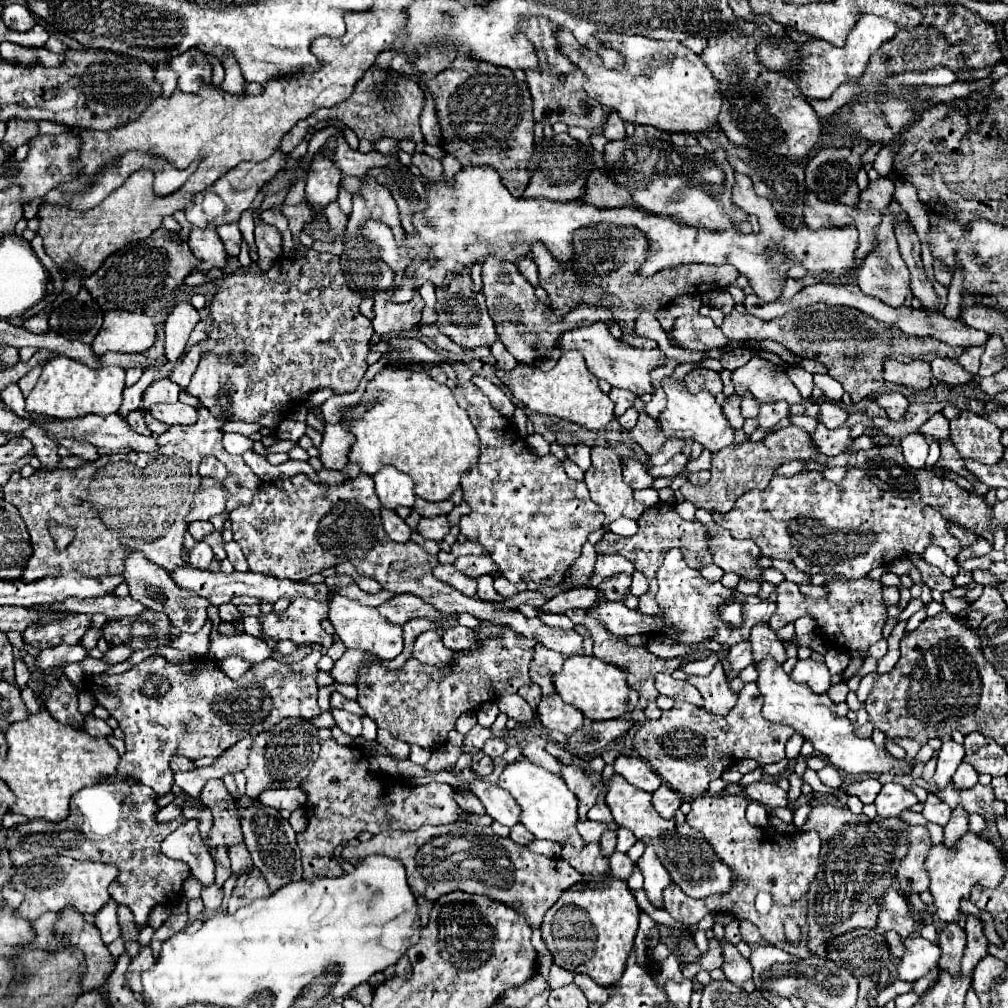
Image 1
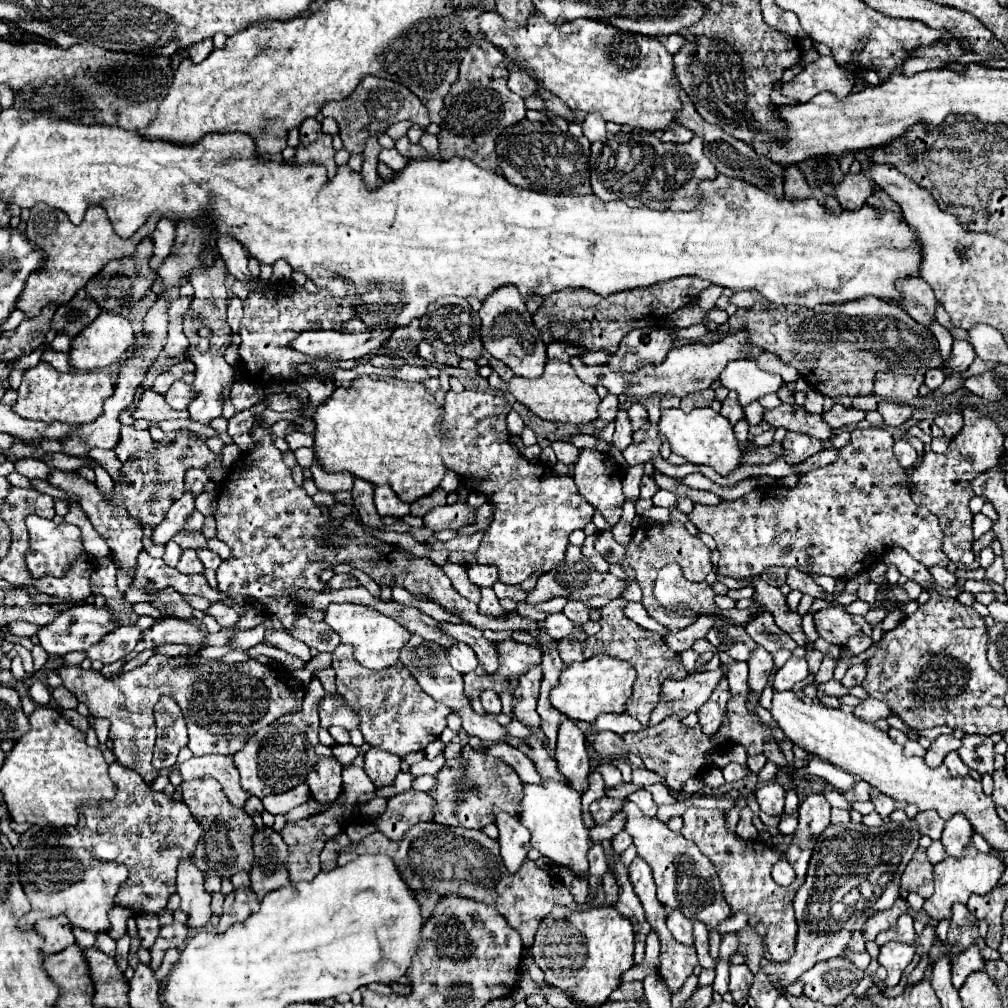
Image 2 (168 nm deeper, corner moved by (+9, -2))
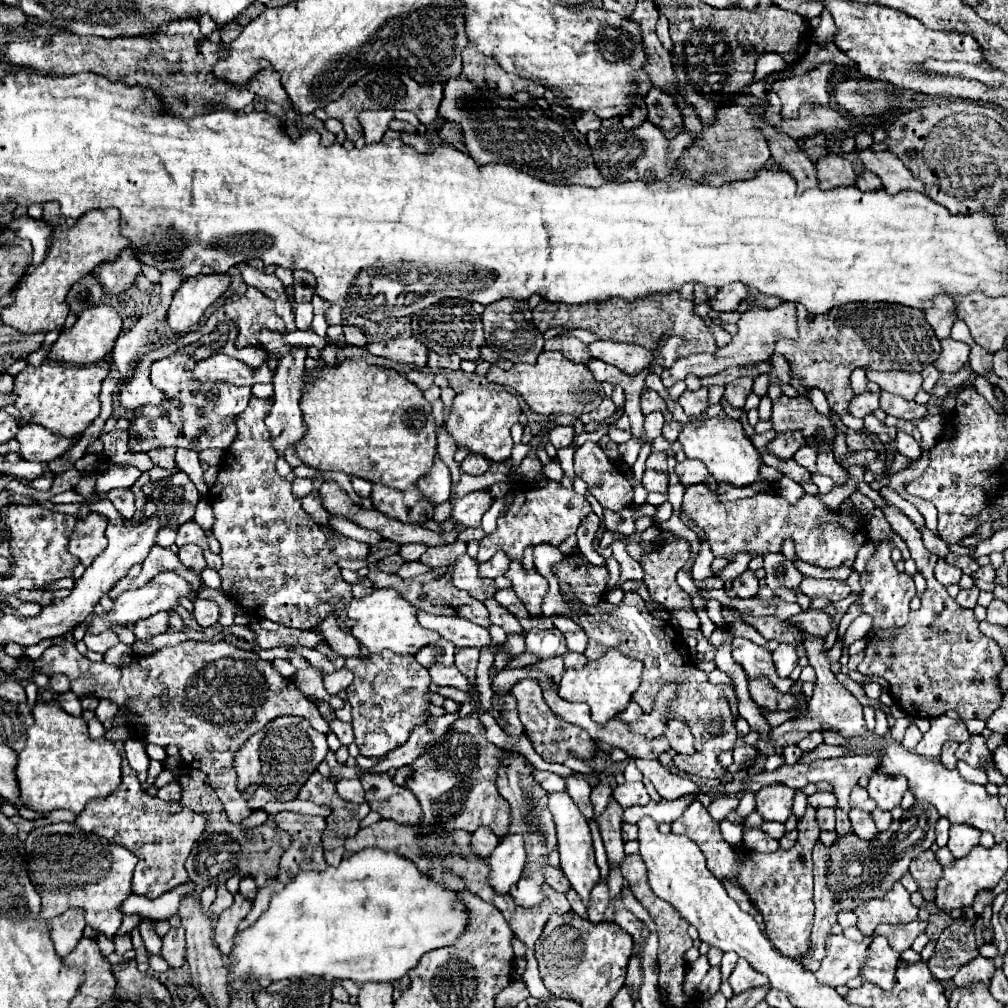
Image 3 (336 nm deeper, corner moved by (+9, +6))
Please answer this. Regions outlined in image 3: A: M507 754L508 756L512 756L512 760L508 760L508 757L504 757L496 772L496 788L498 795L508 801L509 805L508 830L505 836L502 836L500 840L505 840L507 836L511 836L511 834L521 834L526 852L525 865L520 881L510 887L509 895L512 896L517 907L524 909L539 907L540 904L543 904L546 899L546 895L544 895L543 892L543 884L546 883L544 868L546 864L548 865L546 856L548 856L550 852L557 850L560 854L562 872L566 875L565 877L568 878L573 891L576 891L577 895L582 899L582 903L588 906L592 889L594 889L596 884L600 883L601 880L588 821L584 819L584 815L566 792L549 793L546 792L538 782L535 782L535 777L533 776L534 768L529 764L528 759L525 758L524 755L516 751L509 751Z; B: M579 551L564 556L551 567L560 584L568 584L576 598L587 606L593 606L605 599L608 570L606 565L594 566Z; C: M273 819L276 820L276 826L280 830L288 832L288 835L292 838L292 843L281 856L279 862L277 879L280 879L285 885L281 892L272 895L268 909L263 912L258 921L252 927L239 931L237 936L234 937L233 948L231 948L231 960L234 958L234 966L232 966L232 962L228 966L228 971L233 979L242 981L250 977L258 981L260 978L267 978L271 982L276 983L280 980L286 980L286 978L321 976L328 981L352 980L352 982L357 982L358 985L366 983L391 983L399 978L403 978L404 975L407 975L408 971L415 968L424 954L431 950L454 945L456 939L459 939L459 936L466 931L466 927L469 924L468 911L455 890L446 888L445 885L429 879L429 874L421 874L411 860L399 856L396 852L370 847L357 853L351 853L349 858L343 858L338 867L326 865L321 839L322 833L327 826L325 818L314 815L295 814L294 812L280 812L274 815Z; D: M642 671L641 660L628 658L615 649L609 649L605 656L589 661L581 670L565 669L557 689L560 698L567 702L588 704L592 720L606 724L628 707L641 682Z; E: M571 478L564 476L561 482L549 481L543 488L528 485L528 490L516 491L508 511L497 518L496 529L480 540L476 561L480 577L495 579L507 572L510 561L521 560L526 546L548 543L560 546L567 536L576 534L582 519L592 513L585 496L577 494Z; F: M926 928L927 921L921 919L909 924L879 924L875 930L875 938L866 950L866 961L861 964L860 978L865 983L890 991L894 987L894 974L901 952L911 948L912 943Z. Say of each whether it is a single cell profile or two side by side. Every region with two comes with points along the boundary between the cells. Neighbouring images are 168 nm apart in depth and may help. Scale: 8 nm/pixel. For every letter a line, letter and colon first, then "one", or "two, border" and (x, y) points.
A: two, border (549, 793), (547, 796), (547, 807), (555, 825), (557, 849)
B: one
C: two, border (327, 865), (321, 871), (302, 871), (285, 884)
D: one
E: two, border (510, 560), (502, 550), (499, 550), (486, 561), (479, 563)
F: two, border (875, 935), (882, 935), (887, 940), (887, 944), (893, 950), (900, 953)

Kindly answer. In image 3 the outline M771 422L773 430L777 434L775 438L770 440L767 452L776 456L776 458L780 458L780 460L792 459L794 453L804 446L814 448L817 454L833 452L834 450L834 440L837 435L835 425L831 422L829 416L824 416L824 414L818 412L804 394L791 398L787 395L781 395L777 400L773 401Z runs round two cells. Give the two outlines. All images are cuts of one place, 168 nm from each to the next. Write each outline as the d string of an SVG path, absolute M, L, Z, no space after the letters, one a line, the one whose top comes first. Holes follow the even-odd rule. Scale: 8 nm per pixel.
M804 394L788 397L781 395L771 408L773 430L778 434L800 431L805 446L814 448L817 454L833 452L837 429L829 416L824 416L812 406Z
M788 431L783 434L776 434L776 437L770 440L767 452L780 458L780 460L792 459L794 453L805 446L804 435L800 431Z

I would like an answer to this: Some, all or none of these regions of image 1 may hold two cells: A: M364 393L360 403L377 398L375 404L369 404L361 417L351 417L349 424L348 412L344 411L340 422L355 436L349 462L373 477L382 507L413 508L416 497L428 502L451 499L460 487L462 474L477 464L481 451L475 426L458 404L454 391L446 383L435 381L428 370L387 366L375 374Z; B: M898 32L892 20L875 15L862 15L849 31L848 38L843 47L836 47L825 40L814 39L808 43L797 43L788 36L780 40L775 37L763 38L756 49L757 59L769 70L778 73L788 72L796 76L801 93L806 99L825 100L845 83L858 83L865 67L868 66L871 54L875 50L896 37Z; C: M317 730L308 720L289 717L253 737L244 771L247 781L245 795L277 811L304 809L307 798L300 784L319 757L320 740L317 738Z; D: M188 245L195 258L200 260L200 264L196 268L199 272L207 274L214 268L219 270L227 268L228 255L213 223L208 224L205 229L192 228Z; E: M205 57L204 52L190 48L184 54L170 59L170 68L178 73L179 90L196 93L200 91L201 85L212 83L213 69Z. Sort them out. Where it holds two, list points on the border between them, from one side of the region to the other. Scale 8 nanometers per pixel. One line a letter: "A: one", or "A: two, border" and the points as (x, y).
A: two, border (372, 476), (384, 464), (392, 465), (410, 478), (413, 483), (415, 497)
B: one
C: two, border (299, 787), (269, 788), (257, 799)
D: one
E: one

